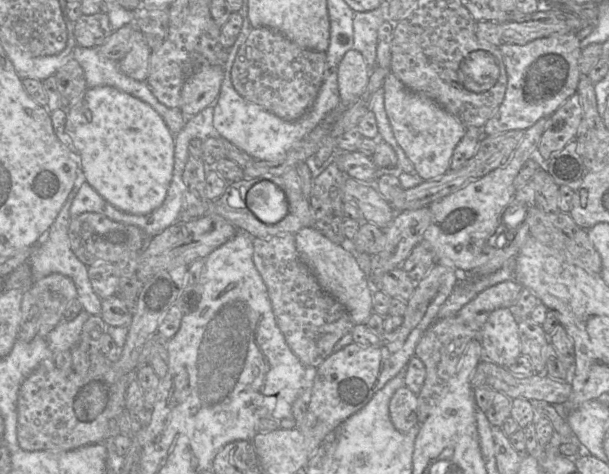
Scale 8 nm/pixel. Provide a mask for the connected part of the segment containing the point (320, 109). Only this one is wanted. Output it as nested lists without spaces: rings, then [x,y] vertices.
[[[332,64],[329,80],[326,80],[327,68],[325,69],[322,85],[313,105],[303,116],[294,121],[285,121],[263,107],[245,100],[232,84],[231,71],[225,71],[219,96],[213,104],[213,126],[216,134],[230,141],[254,160],[283,160],[294,143],[313,131],[327,114],[341,103],[338,89],[338,67],[339,64],[334,67]]]

